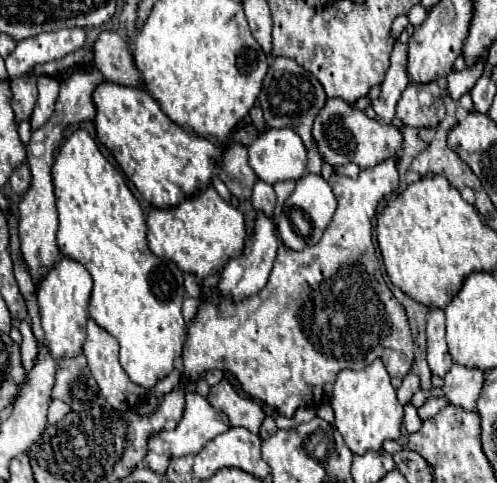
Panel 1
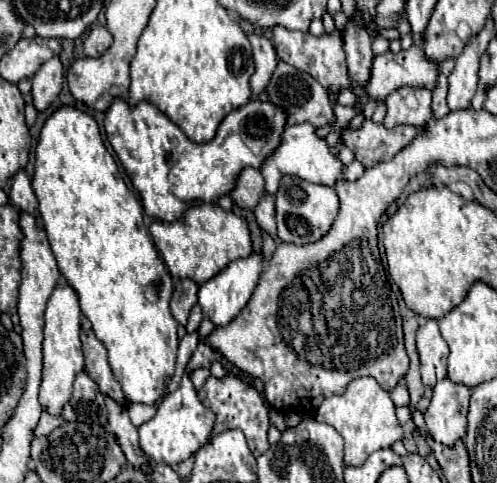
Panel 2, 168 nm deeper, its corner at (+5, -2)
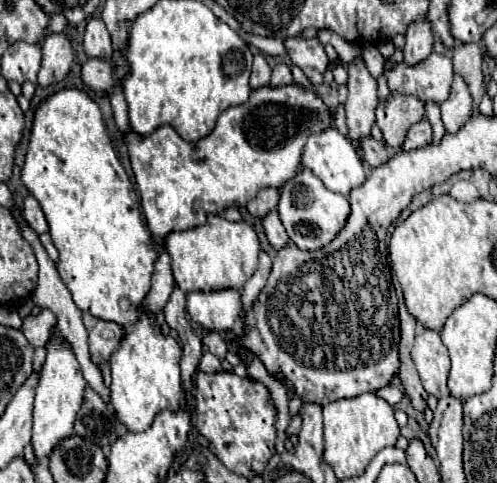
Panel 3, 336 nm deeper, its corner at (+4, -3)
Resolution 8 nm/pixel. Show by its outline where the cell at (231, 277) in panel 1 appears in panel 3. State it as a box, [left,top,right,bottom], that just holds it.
[187,289,241,331]

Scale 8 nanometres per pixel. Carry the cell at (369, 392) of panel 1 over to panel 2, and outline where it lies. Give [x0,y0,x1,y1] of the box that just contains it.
[316,378,402,466]

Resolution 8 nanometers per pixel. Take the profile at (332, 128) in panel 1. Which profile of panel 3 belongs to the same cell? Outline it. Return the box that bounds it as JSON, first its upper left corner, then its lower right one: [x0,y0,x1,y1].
[401,119,433,151]

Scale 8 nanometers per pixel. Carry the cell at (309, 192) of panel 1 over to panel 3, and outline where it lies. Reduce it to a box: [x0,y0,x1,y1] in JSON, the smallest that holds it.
[277,169,351,251]

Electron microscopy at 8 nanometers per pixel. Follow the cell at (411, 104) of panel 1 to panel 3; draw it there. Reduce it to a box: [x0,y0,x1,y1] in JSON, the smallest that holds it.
[377,93,425,149]

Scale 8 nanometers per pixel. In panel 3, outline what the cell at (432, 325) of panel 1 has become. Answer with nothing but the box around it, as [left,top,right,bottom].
[411,329,449,397]

